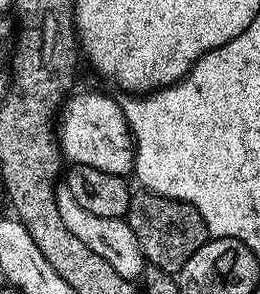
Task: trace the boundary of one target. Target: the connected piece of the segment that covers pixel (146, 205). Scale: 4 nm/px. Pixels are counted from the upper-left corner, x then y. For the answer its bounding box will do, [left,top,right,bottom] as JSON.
[125,193,209,275]

